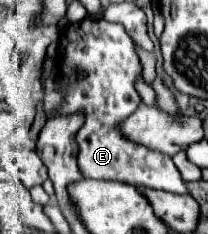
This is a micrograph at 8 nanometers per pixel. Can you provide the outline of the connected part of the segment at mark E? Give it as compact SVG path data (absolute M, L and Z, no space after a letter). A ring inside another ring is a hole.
M85 18L61 28L57 68L63 76L63 102L49 116L57 118L83 112L85 122L79 128L75 140L79 144L77 164L85 178L115 180L131 186L165 190L171 194L189 194L187 184L181 178L171 156L157 154L155 150L149 150L147 146L125 138L119 130L121 122L129 118L141 104L135 82L143 70L135 42L121 24ZM77 74L85 76L79 78Z

